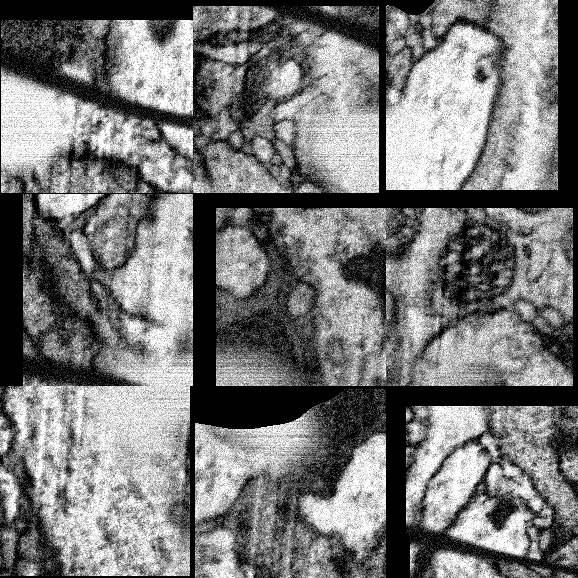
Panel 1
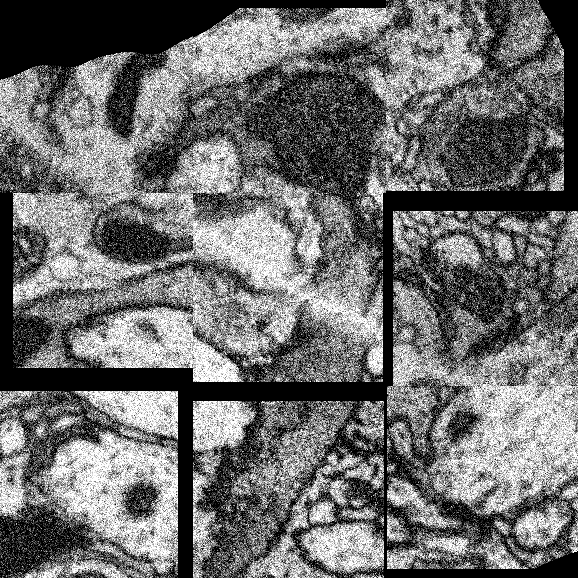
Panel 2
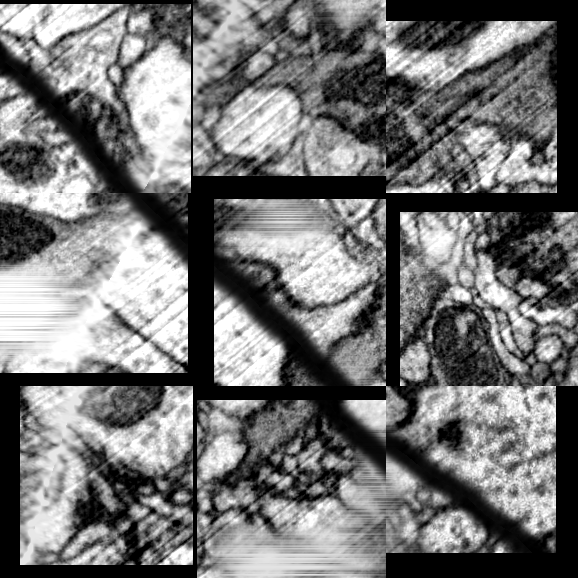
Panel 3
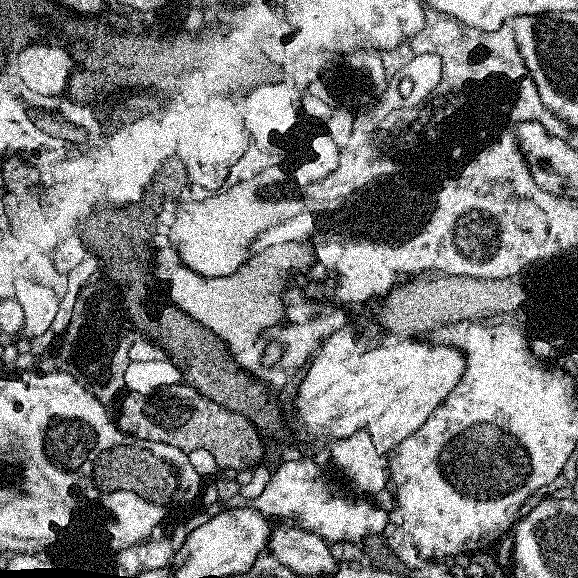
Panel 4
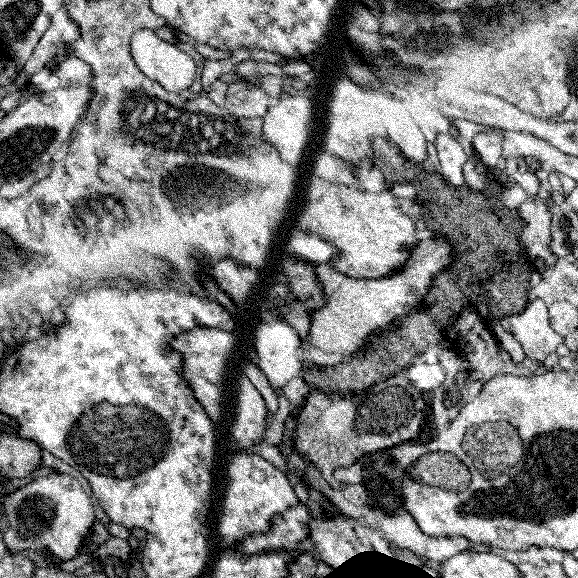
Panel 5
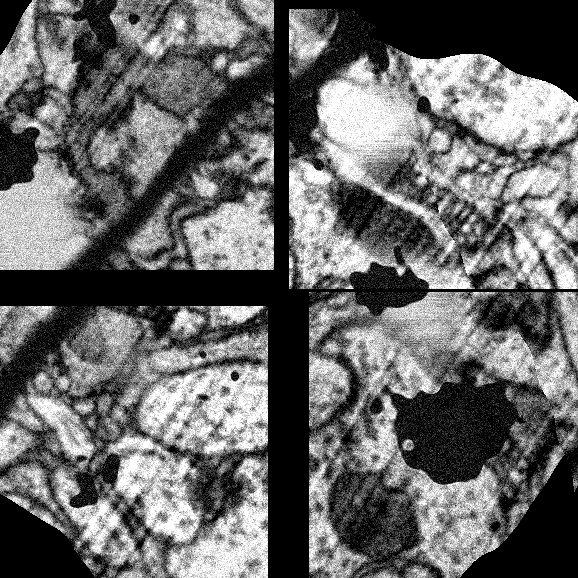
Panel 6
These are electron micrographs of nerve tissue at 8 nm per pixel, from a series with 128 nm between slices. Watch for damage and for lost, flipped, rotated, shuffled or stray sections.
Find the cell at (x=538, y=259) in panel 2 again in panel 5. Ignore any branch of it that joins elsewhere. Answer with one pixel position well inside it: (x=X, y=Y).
(x=565, y=319)

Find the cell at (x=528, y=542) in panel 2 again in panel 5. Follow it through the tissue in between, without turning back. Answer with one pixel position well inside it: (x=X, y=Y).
(x=483, y=575)

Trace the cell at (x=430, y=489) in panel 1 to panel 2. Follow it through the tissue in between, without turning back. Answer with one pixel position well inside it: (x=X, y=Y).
(x=348, y=547)

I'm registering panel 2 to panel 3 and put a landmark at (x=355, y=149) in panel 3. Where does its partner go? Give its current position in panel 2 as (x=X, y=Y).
(x=307, y=152)

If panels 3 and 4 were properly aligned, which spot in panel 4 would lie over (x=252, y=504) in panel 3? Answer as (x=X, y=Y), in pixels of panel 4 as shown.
(x=332, y=509)

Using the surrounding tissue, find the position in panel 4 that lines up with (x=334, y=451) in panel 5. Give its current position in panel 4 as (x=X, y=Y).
(x=215, y=453)

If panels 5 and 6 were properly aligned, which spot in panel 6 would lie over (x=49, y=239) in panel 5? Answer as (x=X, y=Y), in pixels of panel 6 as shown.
(x=526, y=361)

